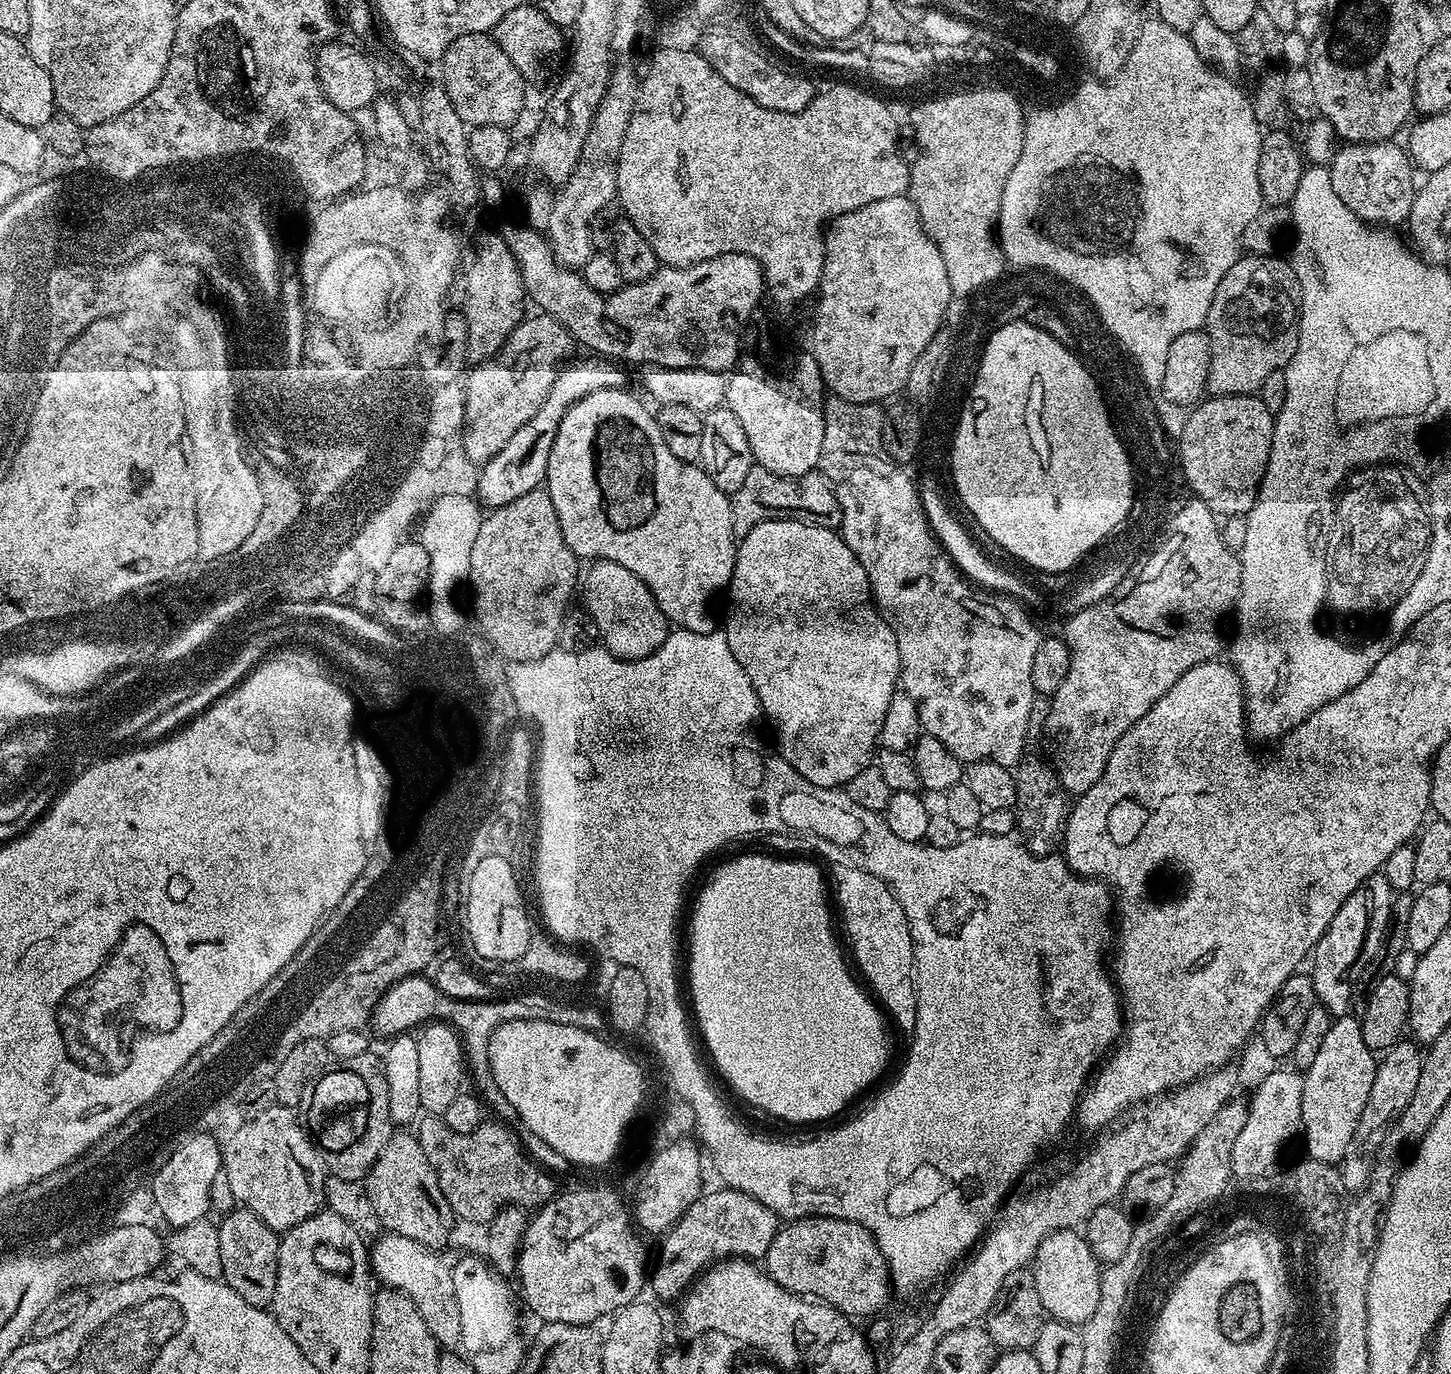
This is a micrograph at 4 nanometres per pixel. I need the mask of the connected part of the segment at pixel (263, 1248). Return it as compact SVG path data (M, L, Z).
M243 1206L237 1207L225 1215L222 1222L228 1228L245 1228L248 1231L232 1232L229 1236L224 1234L220 1237L220 1241L218 1242L218 1251L220 1251L219 1267L221 1269L228 1268L228 1273L222 1276L223 1283L229 1284L238 1295L246 1298L246 1302L250 1302L256 1308L264 1308L265 1306L271 1305L274 1286L276 1285L276 1255L280 1249L280 1241L277 1233L269 1230L254 1213L249 1212Z

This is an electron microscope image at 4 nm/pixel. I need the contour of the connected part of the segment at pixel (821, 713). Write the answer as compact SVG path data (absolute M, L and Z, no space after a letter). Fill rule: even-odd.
M764 518L759 522L753 523L752 527L743 533L742 539L736 545L736 561L734 562L734 570L732 571L732 579L726 585L726 593L728 592L728 625L726 631L728 641L730 642L730 650L734 650L734 658L738 658L738 662L742 666L742 670L746 672L750 678L750 682L756 696L760 699L759 711L768 715L768 720L772 723L772 728L776 731L776 744L778 747L778 755L792 767L793 772L798 773L802 778L806 778L806 782L810 782L819 788L838 788L843 789L850 782L850 778L854 778L854 774L862 774L862 770L869 767L874 760L874 745L878 740L880 731L880 723L884 721L884 715L888 709L888 703L892 697L892 693L897 691L898 681L900 679L900 655L898 654L898 642L894 638L894 630L888 625L887 620L880 614L879 608L876 607L872 593L868 586L868 575L866 570L862 570L862 562L858 562L858 558L854 554L854 550L850 550L850 546L846 546L843 536L834 528L823 528L817 524L807 524L806 522L798 522L797 520L789 520L787 518Z

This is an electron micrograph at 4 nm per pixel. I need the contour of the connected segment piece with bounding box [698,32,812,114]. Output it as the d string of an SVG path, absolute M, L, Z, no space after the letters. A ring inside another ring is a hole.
M706 32L698 40L698 51L701 56L706 58L706 62L710 62L710 66L714 66L714 70L718 70L718 74L722 74L722 78L726 78L726 82L730 86L734 86L734 90L742 90L742 94L754 98L754 102L758 102L758 106L766 106L766 110L798 114L802 110L806 110L806 106L810 106L812 100L808 96L808 88L811 84L805 84L802 80L795 80L792 76L781 75L781 72L776 71L774 65L765 64L764 60L760 60L758 56L753 56L753 52L741 48L735 39Z

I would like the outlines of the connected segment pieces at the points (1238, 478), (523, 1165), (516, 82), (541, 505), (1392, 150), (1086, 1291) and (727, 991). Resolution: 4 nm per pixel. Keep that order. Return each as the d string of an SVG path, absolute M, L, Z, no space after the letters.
M1256 394L1204 398L1189 412L1192 413L1187 413L1188 429L1184 434L1184 464L1187 465L1184 479L1192 487L1191 494L1200 499L1211 512L1216 513L1217 517L1245 515L1254 506L1270 458L1276 425L1274 413Z
M424 1118L419 1121L418 1131L422 1154L426 1154L438 1178L440 1195L447 1202L448 1211L457 1221L480 1226L489 1224L505 1206L536 1210L554 1195L551 1178L524 1157L519 1142L511 1140L502 1125L488 1123L482 1122L470 1134L454 1134L443 1119Z
M486 32L462 34L444 51L442 87L466 126L512 126L524 108L523 74Z
M543 487L514 498L514 502L506 502L506 506L493 508L487 515L480 528L478 524L475 529L470 541L472 549L466 552L466 580L476 590L476 611L480 620L484 620L484 628L488 628L488 636L501 643L508 656L518 656L522 662L537 660L557 647L560 627L573 603L572 591L578 588L578 557L566 546L562 526L558 526L558 514L554 514L554 502L550 502L550 494Z
M1392 140L1337 147L1327 165L1329 180L1341 202L1359 221L1371 226L1403 225L1410 214L1417 185L1412 184L1414 165L1405 149Z
M1076 1230L1047 1236L1038 1246L1036 1258L1030 1265L1041 1306L1052 1315L1053 1321L1073 1326L1082 1326L1096 1313L1101 1271L1085 1237Z
M740 860L740 864L734 864L732 868L724 868L724 872L720 872L716 884L712 884L708 892L704 892L704 900L700 900L700 912L696 913L696 964L693 965L693 975L696 976L696 1004L700 1004L700 1020L704 1020L704 1032L708 1032L708 1041L712 1044L712 1050L716 1052L716 1060L720 1060L720 1068L727 1073L732 1084L736 1084L736 1088L744 1092L744 1096L756 1100L756 1104L764 1104L764 1108L772 1108L773 1113L786 1118L792 1124L823 1122L828 1112L836 1112L836 1108L840 1108L840 1104L844 1104L844 1100L848 1100L848 1096L852 1096L856 1088L864 1088L868 1080L879 1081L883 1077L884 1067L888 1064L888 1028L884 1025L885 1013L879 1003L868 1004L868 1000L864 1000L864 996L860 996L860 992L852 988L852 980L848 980L848 972L844 972L844 964L840 964L840 956L836 956L836 948L832 948L832 939L838 932L836 928L832 928L832 912L828 909L830 896L827 891L824 893L824 886L826 888L826 876L816 876L816 872L812 872L812 868L804 868L804 864L772 864L771 860Z

